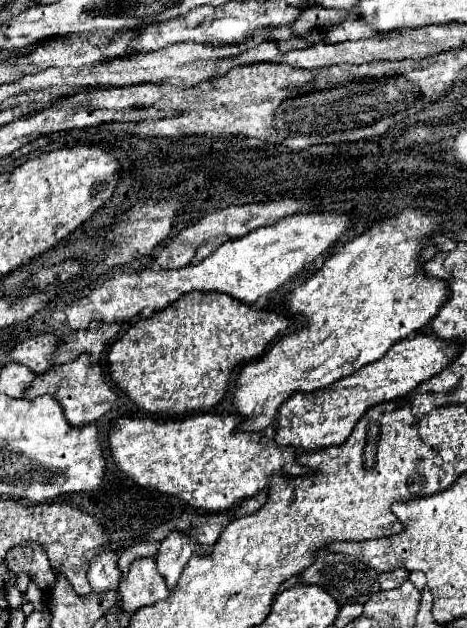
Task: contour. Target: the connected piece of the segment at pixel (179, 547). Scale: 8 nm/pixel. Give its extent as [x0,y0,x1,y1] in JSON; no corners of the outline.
[155,533,201,589]

